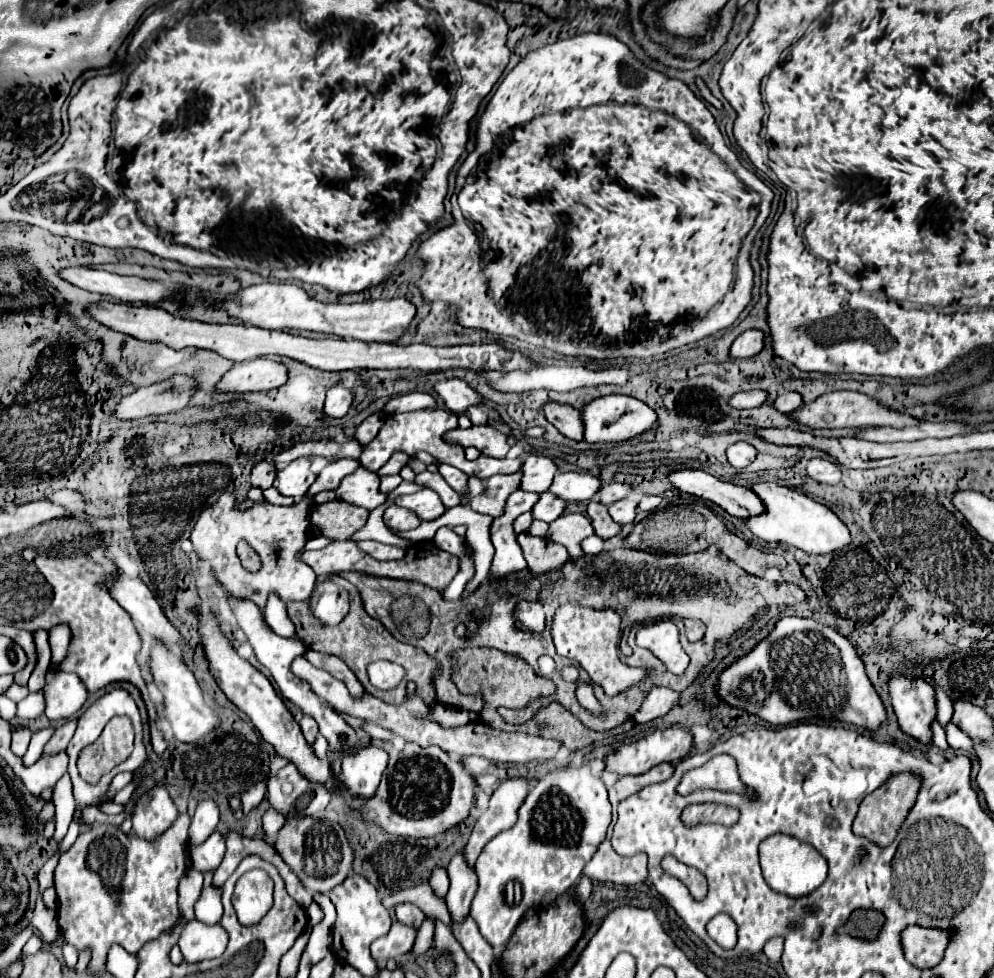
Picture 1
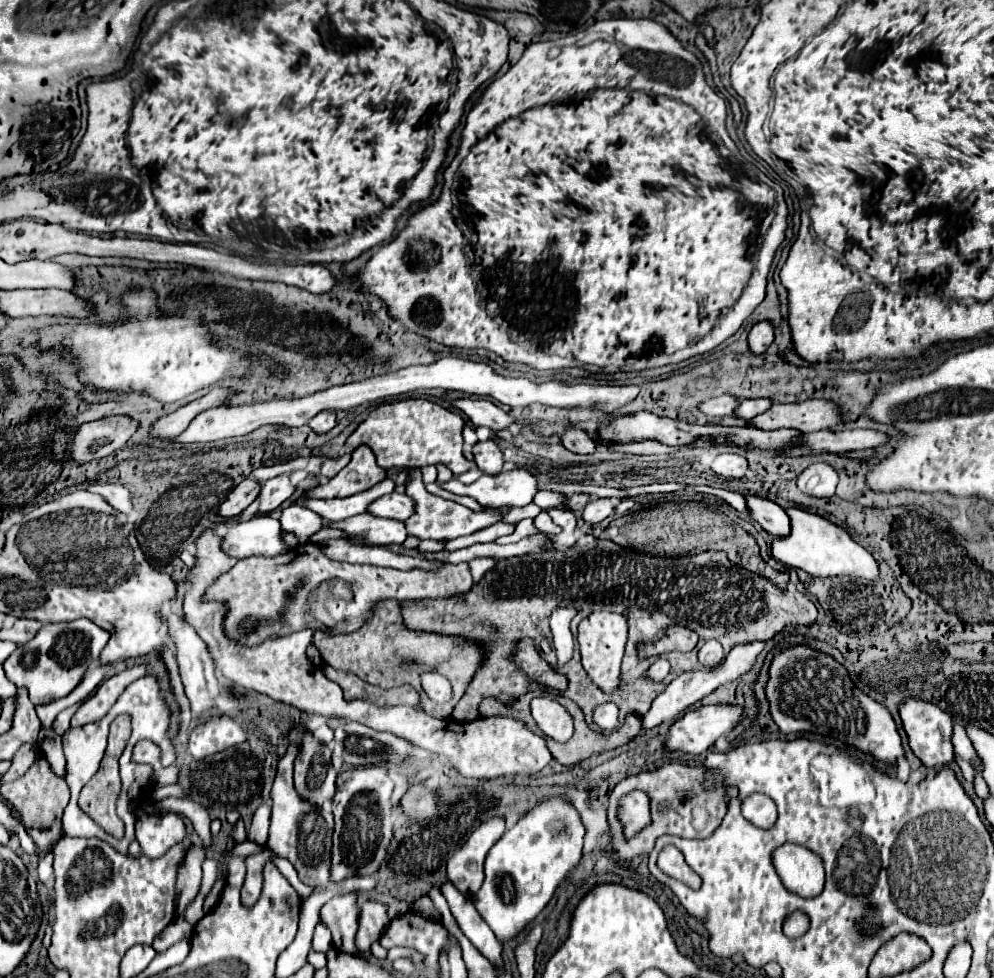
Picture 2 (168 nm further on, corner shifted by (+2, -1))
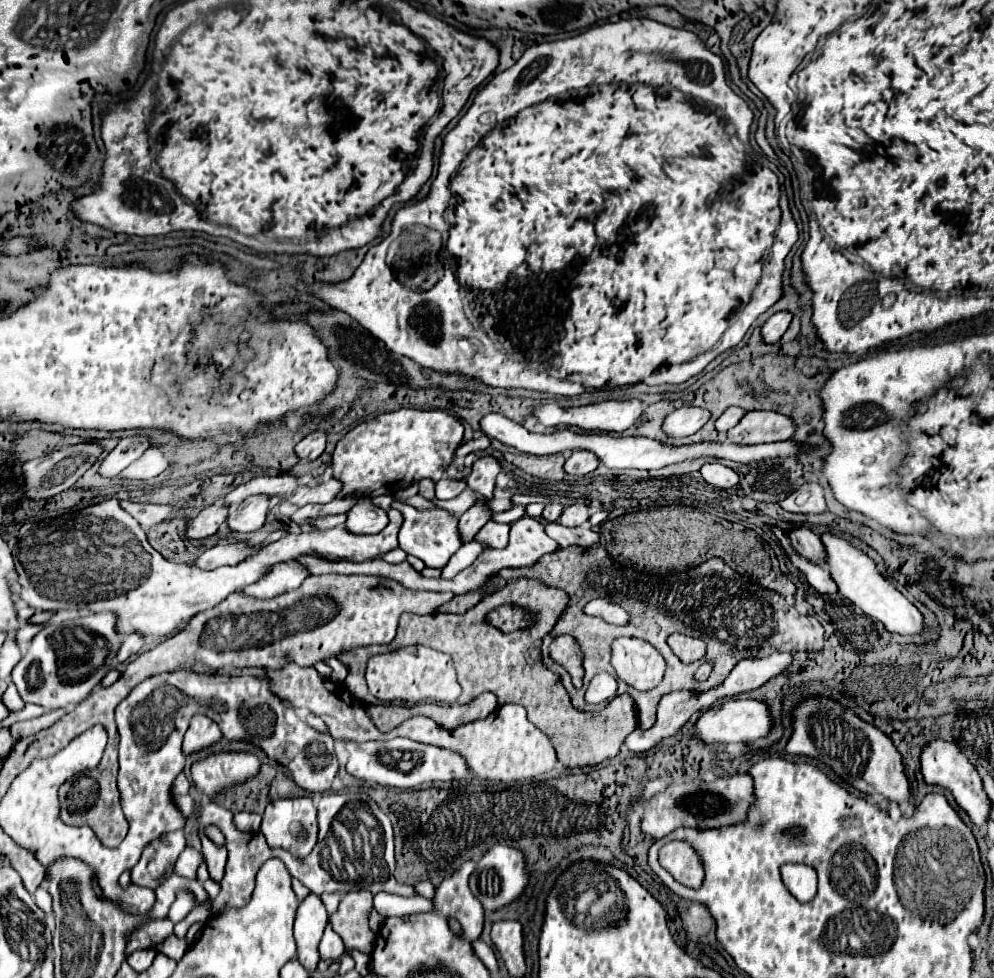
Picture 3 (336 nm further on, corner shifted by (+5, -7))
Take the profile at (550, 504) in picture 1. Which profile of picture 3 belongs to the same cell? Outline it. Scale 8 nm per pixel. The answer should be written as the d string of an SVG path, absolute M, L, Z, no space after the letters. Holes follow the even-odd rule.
M489 521L477 535L477 541L483 541L487 547L503 547L507 545L507 537L509 537L509 523L497 523L497 521Z

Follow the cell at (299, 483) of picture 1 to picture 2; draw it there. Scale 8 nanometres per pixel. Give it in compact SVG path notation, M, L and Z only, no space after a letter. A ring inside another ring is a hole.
M280 475L274 477L270 481L266 481L260 487L260 495L258 495L258 515L266 515L270 511L274 511L276 507L280 507L286 499L290 499L294 493L294 485L290 483L288 475Z

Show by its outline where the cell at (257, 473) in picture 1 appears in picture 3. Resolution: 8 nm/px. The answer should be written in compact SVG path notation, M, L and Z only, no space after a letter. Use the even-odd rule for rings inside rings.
M213 503L211 507L203 509L187 527L187 537L191 539L205 539L209 535L215 535L219 525L227 519L229 507L227 505L217 505Z

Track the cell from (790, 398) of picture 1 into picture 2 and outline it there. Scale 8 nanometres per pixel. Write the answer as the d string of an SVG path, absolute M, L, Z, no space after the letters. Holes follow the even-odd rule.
M742 399L734 411L736 417L748 421L748 419L754 419L756 415L764 413L768 407L772 405L770 399Z

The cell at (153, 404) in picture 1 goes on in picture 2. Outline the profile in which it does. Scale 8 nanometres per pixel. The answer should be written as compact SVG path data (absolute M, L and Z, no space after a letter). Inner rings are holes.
M108 417L86 423L72 433L70 459L76 465L86 465L94 459L108 457L116 449L122 449L134 431L136 423L130 417Z

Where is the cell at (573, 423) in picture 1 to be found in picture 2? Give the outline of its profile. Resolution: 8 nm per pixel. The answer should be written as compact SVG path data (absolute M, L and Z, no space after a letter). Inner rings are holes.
M578 425L574 427L566 427L566 431L562 433L562 445L572 451L572 453L582 453L582 455L590 455L590 453L596 453L598 447L594 443L594 439L584 431L580 429Z

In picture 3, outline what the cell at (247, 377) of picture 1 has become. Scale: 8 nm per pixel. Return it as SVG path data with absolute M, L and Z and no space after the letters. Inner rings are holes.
M143 433L121 439L119 445L105 457L99 473L105 477L117 477L125 467L137 461L149 449L149 445L151 445L151 439Z

